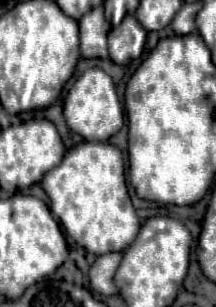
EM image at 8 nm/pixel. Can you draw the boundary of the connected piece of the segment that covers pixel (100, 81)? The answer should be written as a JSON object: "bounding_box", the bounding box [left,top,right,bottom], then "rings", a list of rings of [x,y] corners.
{"bounding_box":[64,67,124,141],"rings":[[[98,67],[86,69],[66,95],[64,117],[68,127],[86,141],[108,141],[114,133],[118,133],[124,125],[124,111],[110,75]]]}

